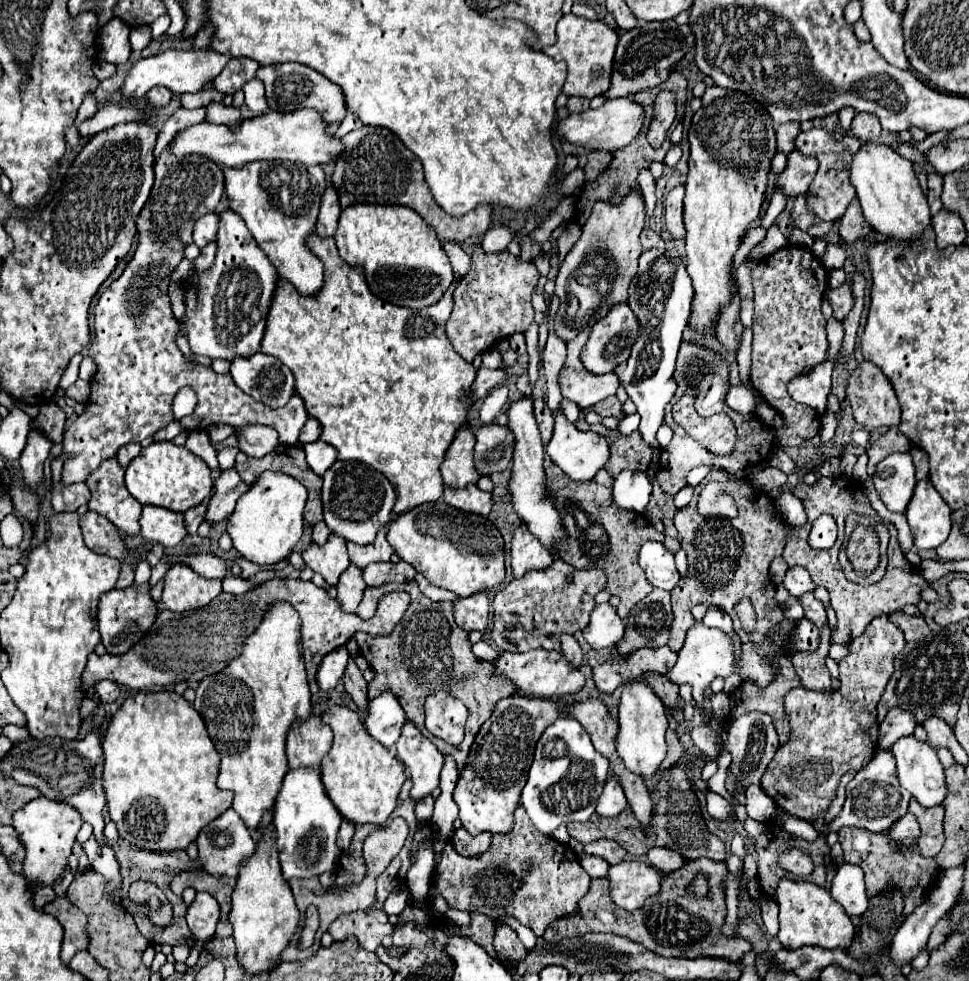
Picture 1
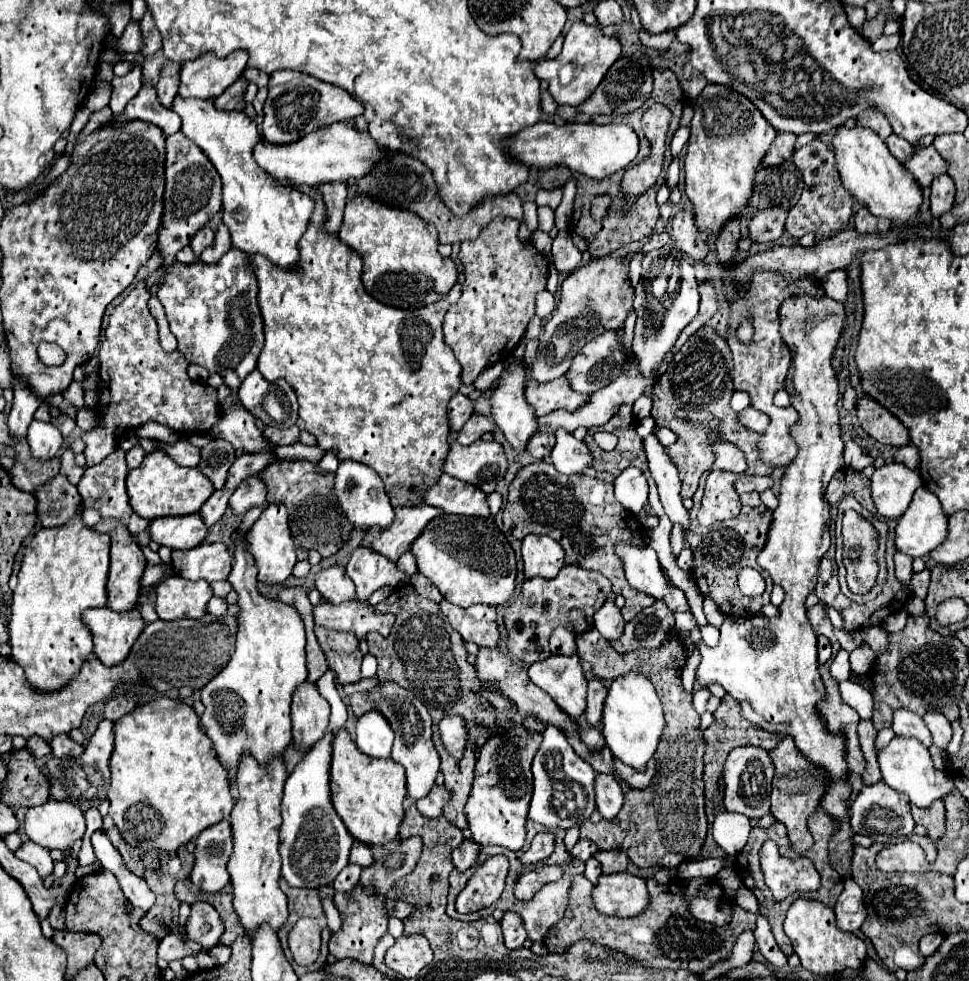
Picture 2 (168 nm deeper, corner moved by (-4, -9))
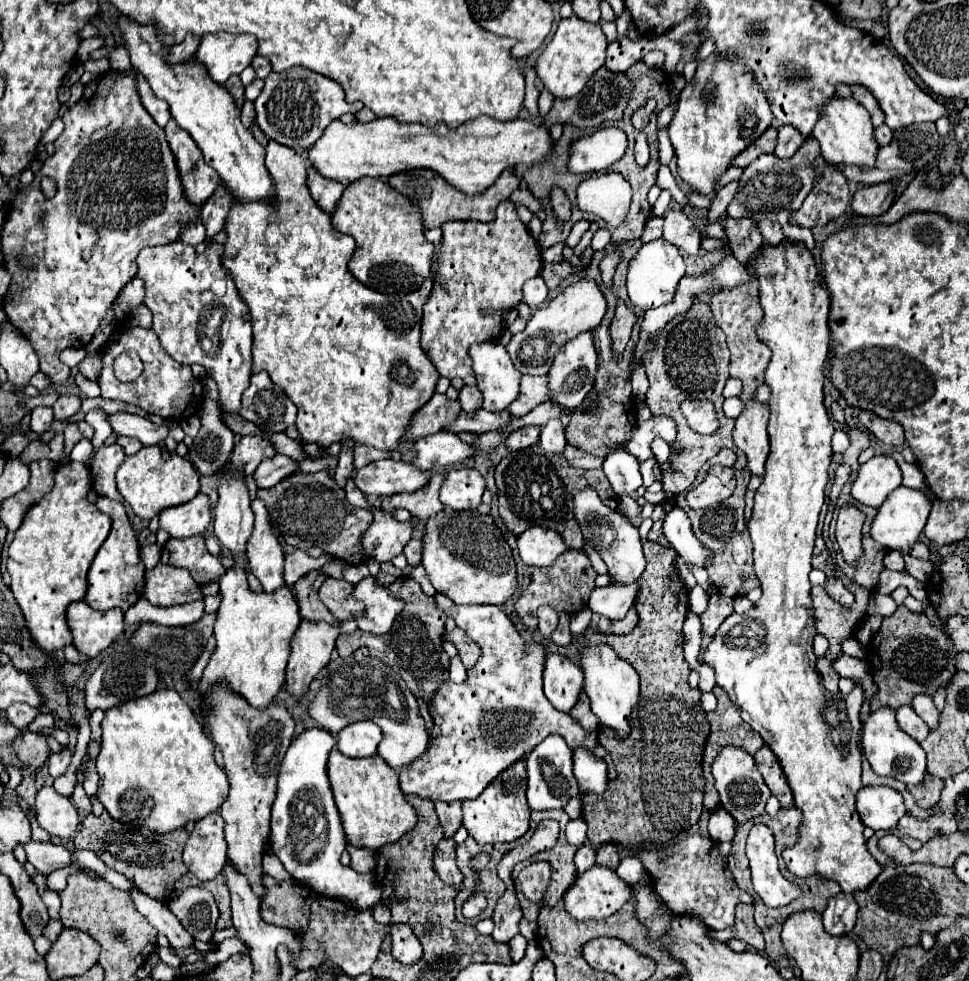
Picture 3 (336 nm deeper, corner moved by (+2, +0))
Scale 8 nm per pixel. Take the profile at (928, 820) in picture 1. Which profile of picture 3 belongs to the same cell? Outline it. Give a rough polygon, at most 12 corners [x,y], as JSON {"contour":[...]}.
{"contour":[[928,774],[920,786],[910,786],[918,806],[934,808],[944,780]]}

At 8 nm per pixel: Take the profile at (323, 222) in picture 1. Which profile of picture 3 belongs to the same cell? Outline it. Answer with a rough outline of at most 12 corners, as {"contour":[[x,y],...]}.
{"contour":[[308,170],[308,188],[322,210],[334,214],[344,186]]}

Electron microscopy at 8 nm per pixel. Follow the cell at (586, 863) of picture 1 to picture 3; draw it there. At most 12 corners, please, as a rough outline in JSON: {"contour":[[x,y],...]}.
{"contour":[[588,844],[574,856],[576,870],[582,874],[596,864],[596,850]]}

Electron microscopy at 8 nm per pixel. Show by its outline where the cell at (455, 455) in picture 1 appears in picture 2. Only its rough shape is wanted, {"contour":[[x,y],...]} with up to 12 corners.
{"contour":[[476,413],[458,433],[456,441],[472,445],[484,433],[494,433],[496,425]]}

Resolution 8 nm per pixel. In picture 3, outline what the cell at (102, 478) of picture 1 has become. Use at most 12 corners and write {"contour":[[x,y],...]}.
{"contour":[[118,444],[100,446],[90,464],[98,496],[124,502],[116,490],[116,470],[124,462]]}

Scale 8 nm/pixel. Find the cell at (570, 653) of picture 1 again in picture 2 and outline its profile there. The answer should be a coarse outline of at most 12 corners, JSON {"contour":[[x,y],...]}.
{"contour":[[564,627],[550,635],[552,655],[574,655],[574,635]]}

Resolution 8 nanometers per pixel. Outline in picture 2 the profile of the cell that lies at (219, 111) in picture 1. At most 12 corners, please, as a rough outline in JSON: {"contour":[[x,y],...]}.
{"contour":[[180,99],[172,111],[222,177],[232,245],[298,263],[312,199],[252,157],[242,111]]}

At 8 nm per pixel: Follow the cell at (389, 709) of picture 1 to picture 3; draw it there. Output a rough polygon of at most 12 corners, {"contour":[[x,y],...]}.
{"contour":[[370,720],[338,732],[338,750],[352,758],[376,754],[382,730]]}

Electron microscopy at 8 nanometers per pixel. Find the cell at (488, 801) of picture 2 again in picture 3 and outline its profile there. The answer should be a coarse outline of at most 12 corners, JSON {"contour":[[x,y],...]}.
{"contour":[[526,762],[474,800],[464,826],[480,844],[514,842],[530,824]]}

